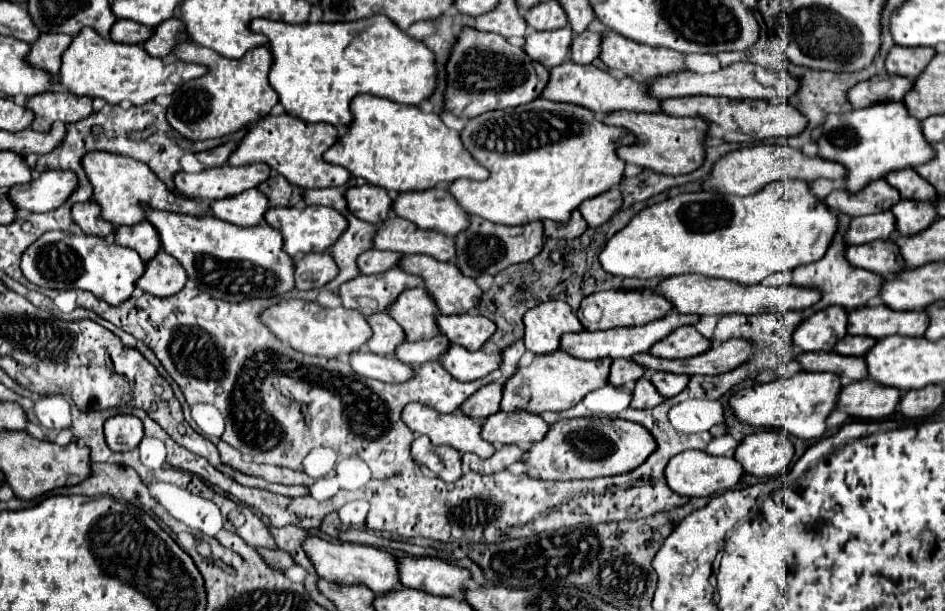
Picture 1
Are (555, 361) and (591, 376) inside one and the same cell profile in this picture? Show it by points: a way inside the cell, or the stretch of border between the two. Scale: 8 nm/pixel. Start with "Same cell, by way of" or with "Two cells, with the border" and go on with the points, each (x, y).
Same cell, by way of (572, 368)

